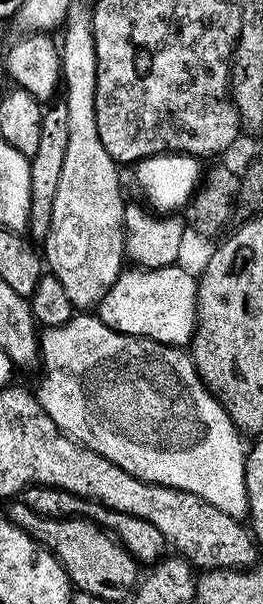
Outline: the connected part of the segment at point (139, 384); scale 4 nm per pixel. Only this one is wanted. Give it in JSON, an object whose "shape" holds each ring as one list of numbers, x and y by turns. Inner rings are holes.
{"shape":[[80,312,72,315,64,325,46,328,41,333,38,356,46,367,46,380,40,381,38,388,35,387,36,400,48,411,61,433,104,456,110,464,122,468,123,473,144,483,170,486,197,494,202,501,209,502,231,518,243,519,247,515,245,439,216,395,197,375,196,364,187,351,180,348,167,350,149,338,118,333,105,325,99,315],[72,368,86,368,86,403,80,400,84,392,76,384,76,374]]}

